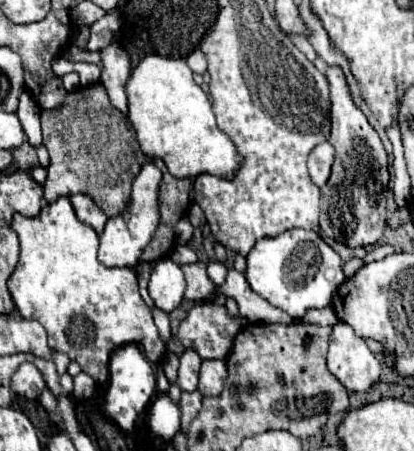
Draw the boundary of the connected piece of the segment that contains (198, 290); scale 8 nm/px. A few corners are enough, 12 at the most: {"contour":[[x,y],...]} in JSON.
{"contour":[[204,262],[184,264],[186,300],[200,302],[214,290]]}

